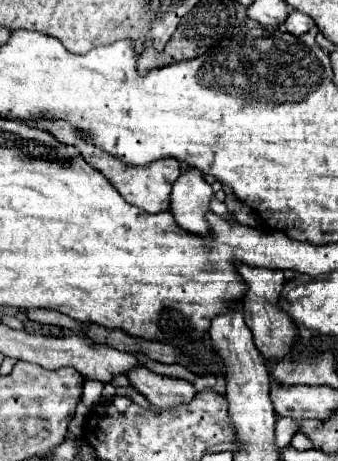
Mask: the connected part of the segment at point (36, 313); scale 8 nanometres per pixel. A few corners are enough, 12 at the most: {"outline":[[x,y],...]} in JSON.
{"outline":[[29,309],[37,323],[81,331],[81,323],[53,309]]}

